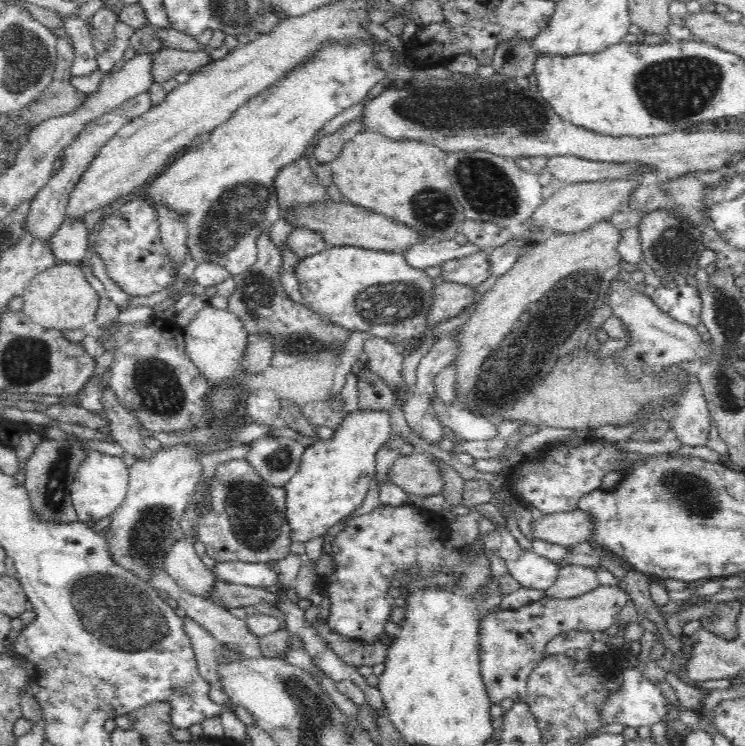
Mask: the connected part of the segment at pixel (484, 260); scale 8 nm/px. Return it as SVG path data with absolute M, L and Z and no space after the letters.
M489 252L473 253L449 260L441 265L442 278L446 281L480 286L494 274L494 263Z

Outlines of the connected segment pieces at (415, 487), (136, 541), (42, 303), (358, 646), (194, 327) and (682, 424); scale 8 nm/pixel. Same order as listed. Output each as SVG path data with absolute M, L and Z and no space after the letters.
M424 454L401 455L387 472L388 482L416 501L442 492L438 467Z
M180 444L160 448L156 459L138 461L129 469L126 499L112 514L110 524L100 533L109 559L117 568L150 584L167 573L168 552L186 538L182 530L182 516L203 474L197 457L195 450Z
M58 262L52 268L37 274L23 290L23 309L36 323L58 330L78 330L94 322L101 296L88 282L79 262Z
M314 621L313 627L317 628L317 634L332 648L332 650L349 665L357 666L376 666L384 664L390 654L390 646L378 644L364 644L352 642L350 639L341 638L332 632L324 622Z
M209 302L197 310L190 323L183 328L185 351L211 385L228 378L238 369L240 357L250 336L240 317L227 308L218 308Z
M698 379L691 380L688 394L684 396L680 407L675 409L670 423L683 445L703 447L710 442L713 418Z

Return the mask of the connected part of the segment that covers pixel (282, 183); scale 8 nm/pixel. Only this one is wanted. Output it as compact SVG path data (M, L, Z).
M302 157L291 160L278 170L273 178L273 188L281 210L294 203L326 200L326 190L314 176L309 159Z

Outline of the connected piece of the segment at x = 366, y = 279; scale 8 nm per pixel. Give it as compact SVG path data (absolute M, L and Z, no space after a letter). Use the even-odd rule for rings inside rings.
M327 247L326 250L301 260L295 268L294 275L300 283L300 290L304 297L306 297L318 311L324 314L324 316L330 317L332 322L342 326L350 332L366 332L366 334L370 334L370 336L375 336L391 342L392 344L400 345L404 344L404 342L408 342L408 340L414 340L414 338L422 339L425 336L424 332L428 330L428 326L434 324L428 316L430 316L432 310L434 310L434 305L436 304L436 286L439 284L436 284L436 278L432 278L425 269L410 266L400 252L360 247Z

